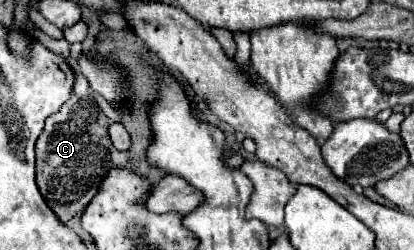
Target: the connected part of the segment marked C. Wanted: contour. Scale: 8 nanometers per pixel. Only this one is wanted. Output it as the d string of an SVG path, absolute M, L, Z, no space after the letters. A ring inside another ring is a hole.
M74 96L62 110L46 120L46 126L36 140L36 184L42 198L54 210L58 220L66 224L80 214L98 190L102 176L112 166L130 162L128 152L118 152L108 138L110 120L98 108L96 100ZM74 106L74 114L72 114ZM110 164L110 166L108 166Z

